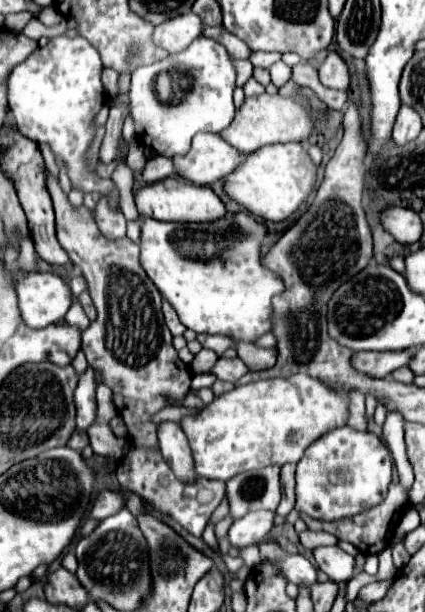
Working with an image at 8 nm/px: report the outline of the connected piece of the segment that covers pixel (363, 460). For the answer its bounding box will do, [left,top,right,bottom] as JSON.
[297,427,393,519]

